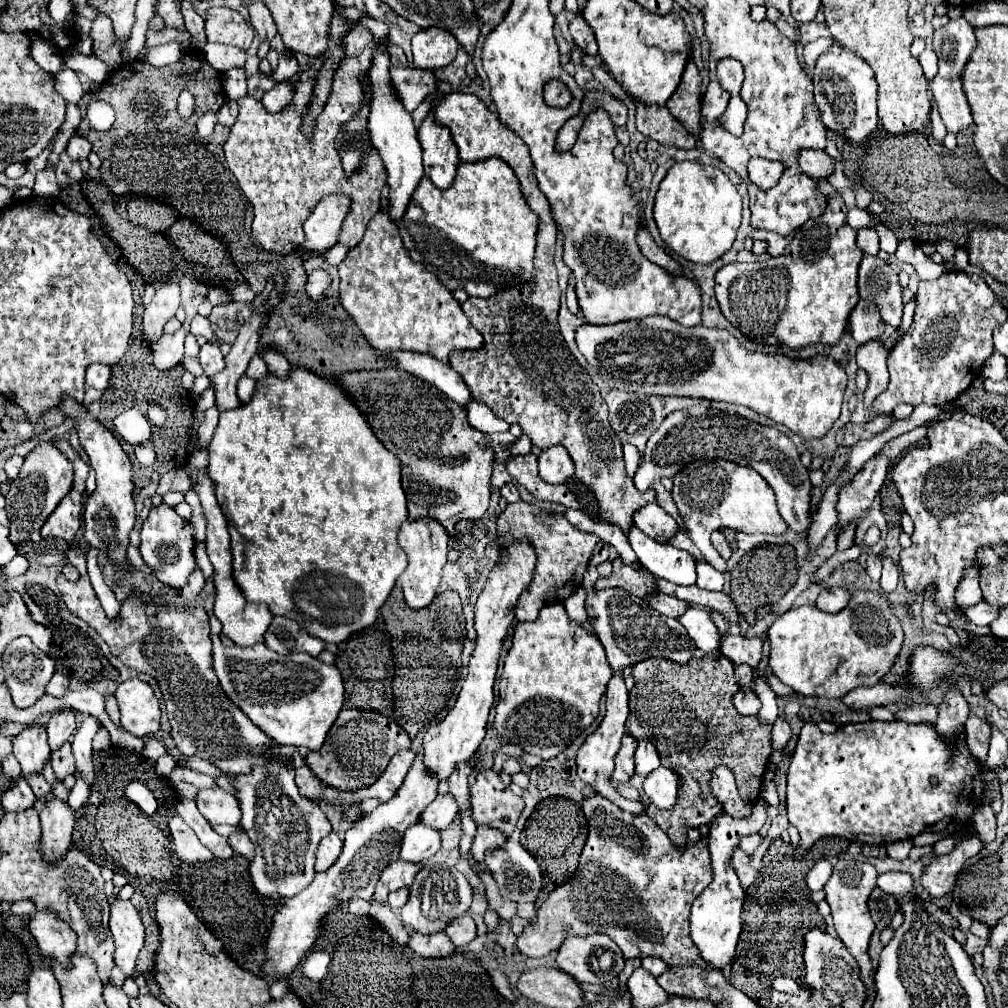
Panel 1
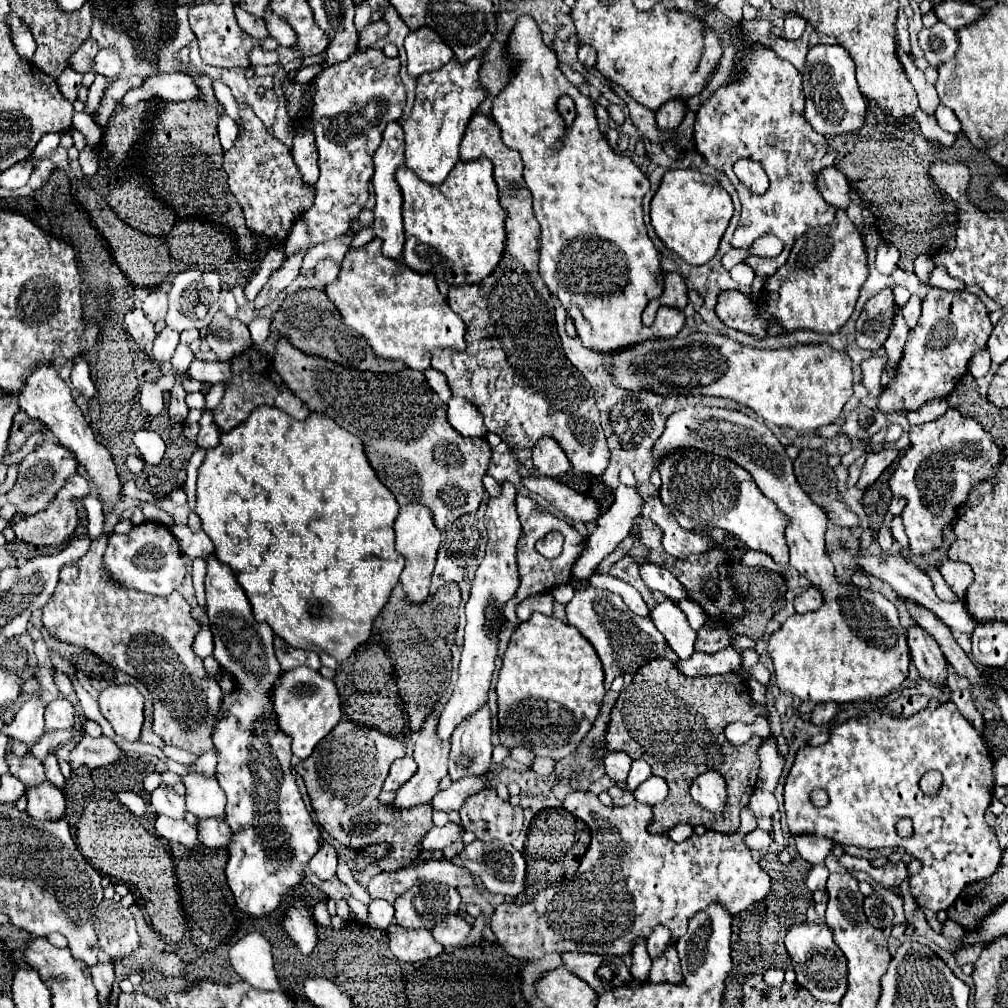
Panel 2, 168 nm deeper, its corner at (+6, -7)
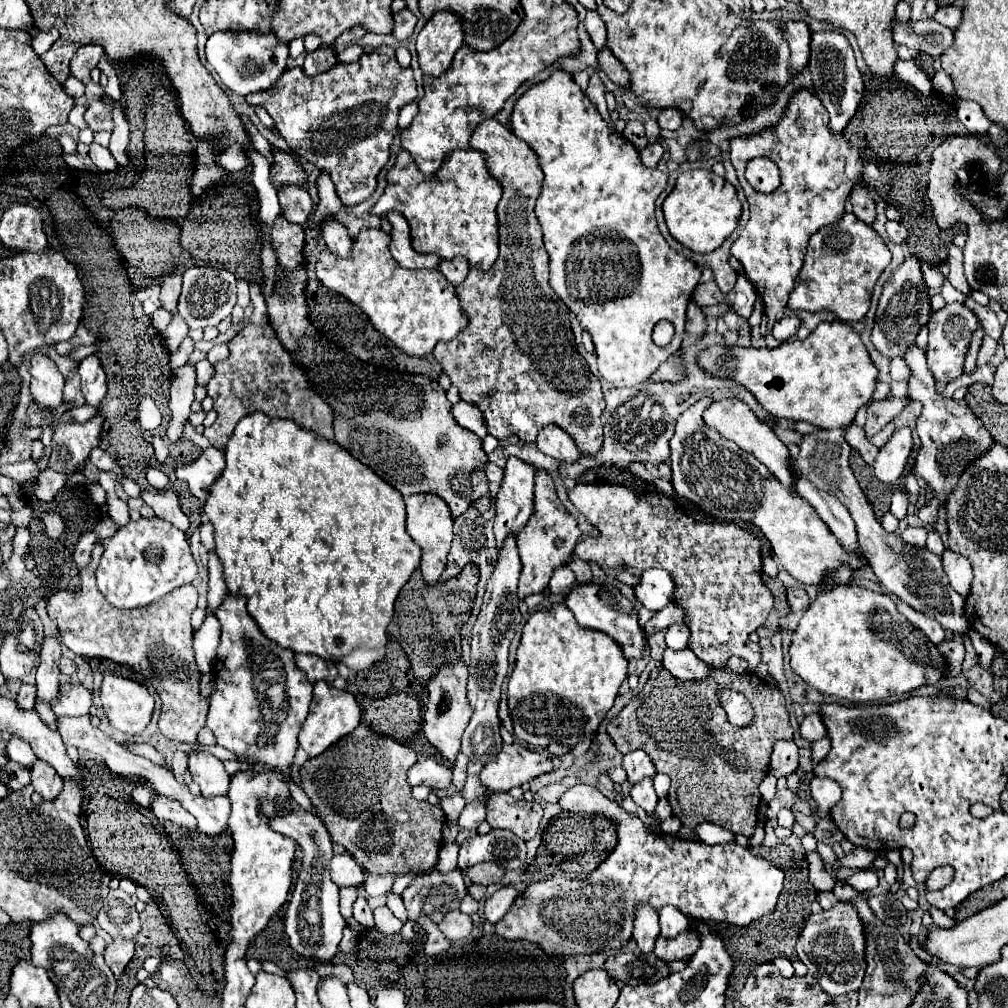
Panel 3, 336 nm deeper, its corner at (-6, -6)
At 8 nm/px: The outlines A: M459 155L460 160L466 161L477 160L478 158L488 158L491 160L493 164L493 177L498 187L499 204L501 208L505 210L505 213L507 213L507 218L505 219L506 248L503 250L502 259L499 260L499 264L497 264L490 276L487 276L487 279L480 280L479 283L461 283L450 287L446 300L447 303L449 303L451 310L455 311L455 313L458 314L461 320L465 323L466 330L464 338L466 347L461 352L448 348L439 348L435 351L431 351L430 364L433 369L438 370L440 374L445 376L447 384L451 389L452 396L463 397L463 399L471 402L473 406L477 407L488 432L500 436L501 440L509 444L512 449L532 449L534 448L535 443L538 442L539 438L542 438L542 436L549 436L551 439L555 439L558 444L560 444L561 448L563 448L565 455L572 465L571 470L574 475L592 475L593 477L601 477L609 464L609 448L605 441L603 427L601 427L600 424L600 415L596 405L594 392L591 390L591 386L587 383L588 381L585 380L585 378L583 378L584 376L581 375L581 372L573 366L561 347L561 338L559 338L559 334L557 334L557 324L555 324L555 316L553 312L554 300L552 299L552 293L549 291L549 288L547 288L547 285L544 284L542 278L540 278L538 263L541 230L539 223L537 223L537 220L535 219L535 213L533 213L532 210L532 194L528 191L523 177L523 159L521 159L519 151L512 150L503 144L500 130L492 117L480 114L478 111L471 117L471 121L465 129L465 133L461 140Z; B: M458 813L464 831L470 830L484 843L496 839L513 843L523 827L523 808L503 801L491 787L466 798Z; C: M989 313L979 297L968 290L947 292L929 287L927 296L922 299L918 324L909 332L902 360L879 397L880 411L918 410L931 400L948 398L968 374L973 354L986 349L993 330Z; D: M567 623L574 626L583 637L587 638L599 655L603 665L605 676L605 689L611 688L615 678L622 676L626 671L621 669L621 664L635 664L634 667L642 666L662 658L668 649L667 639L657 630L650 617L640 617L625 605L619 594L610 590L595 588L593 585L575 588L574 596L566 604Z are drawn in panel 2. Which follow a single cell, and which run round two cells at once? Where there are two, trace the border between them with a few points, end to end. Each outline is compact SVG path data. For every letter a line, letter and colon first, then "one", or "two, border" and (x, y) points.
A: one
B: one
C: one
D: one

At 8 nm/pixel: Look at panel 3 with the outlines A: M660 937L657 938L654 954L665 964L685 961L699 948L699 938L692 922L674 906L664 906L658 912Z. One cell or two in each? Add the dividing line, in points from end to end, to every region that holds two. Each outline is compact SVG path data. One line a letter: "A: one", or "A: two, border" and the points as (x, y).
A: two, border (692, 928), (684, 930), (675, 938), (660, 936)

